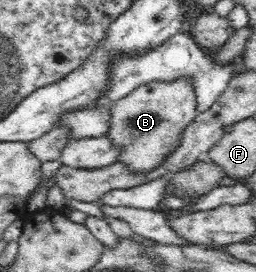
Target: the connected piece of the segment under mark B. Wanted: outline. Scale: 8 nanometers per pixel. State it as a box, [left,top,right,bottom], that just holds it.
[105,79,198,176]

